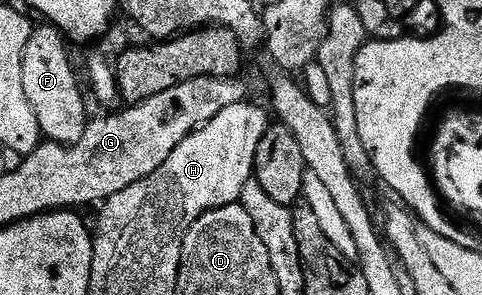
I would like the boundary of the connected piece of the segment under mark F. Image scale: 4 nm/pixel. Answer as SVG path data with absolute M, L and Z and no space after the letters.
M36 25L32 29L29 44L25 44L25 56L21 56L21 84L25 84L25 97L33 108L33 116L37 116L40 135L49 142L73 146L85 132L89 113L87 114L87 106L83 103L79 78L71 67L68 43L54 26L42 25Z

